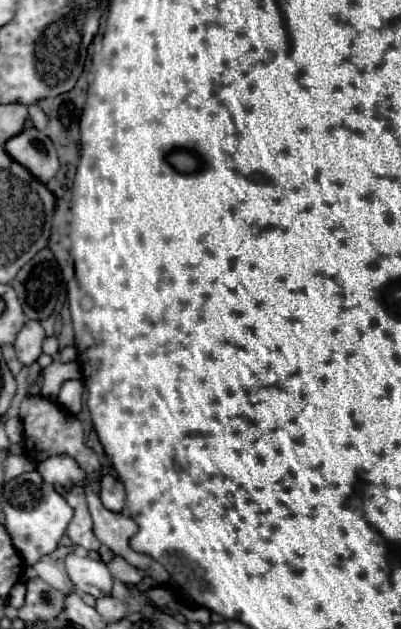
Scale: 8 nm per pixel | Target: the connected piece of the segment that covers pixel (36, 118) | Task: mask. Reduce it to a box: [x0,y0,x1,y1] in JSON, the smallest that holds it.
[29,104,47,130]

